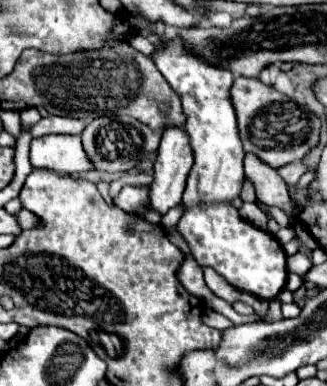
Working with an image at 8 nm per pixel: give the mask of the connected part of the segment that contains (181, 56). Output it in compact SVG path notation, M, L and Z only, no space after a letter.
M179 38L165 40L165 46L157 48L153 56L155 66L183 102L183 112L187 116L185 126L195 158L183 194L183 206L187 210L179 220L177 230L189 242L199 266L211 266L237 290L273 300L279 296L287 280L287 254L275 236L245 222L239 218L237 210L227 204L227 200L239 196L245 178L245 150L241 146L235 108L229 94L233 74L187 54L181 44L183 42Z

